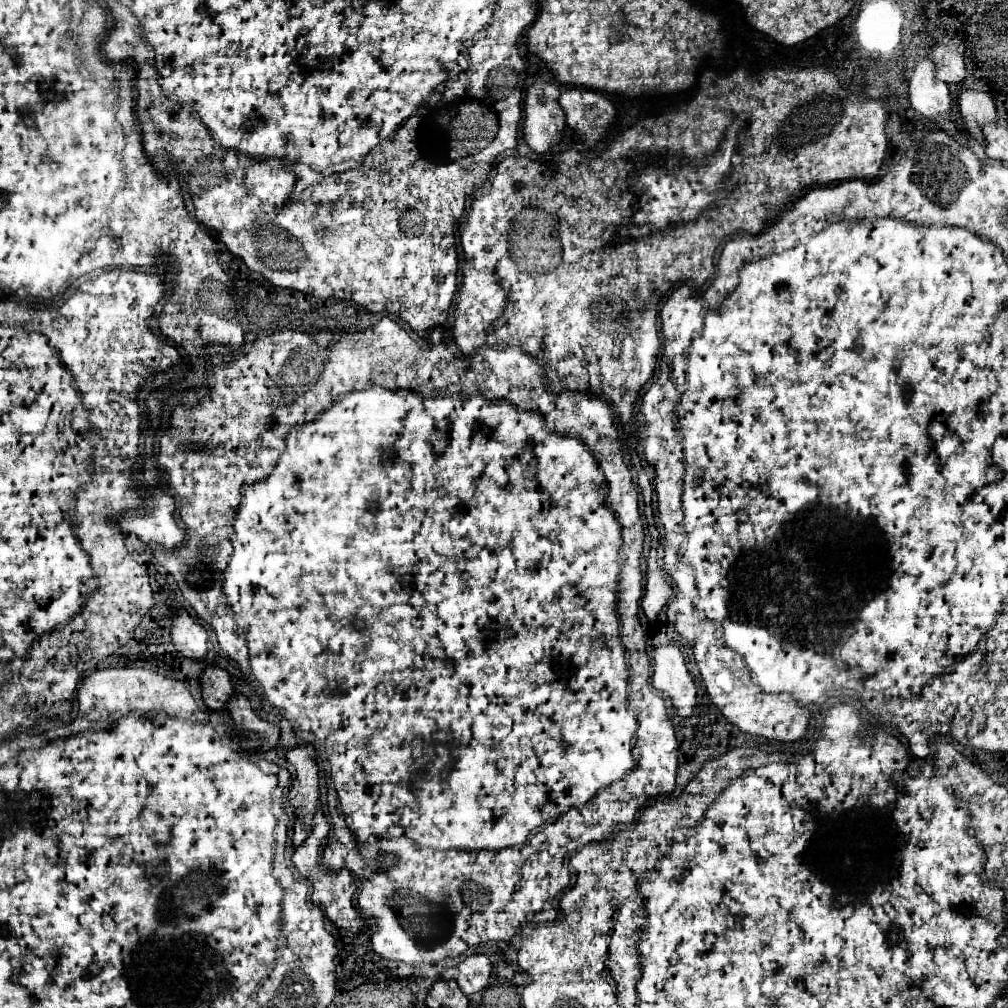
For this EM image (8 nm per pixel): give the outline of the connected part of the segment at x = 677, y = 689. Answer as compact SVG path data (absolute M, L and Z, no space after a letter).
M665 645L653 649L653 687L671 699L671 707L683 719L689 719L695 711L697 687L685 667L681 651Z

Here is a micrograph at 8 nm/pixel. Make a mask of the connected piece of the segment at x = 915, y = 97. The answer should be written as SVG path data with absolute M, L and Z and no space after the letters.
M929 59L915 65L909 81L909 101L911 107L925 117L937 117L951 109L949 85L935 77L935 65Z

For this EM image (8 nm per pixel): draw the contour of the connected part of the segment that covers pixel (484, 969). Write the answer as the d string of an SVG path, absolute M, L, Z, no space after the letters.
M471 955L457 967L449 967L441 973L443 979L455 979L465 995L481 991L491 975L491 963L485 955Z

